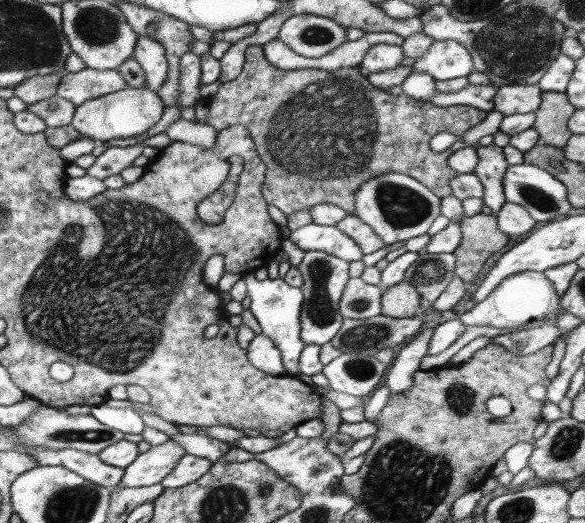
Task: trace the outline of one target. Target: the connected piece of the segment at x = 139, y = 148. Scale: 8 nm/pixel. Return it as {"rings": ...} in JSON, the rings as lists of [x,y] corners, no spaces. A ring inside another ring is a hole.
{"rings":[[[141,143],[127,147],[109,147],[96,157],[94,164],[86,169],[86,173],[99,180],[120,174],[123,169],[132,165],[137,156],[142,154],[143,148],[144,145]]]}

